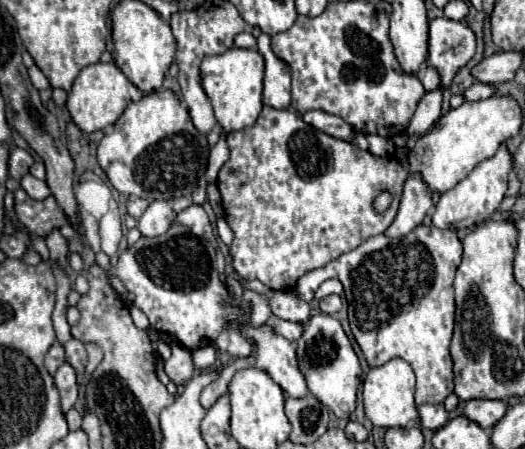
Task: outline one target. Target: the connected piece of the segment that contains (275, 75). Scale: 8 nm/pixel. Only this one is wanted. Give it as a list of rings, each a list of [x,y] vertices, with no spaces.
[[[261,34],[257,38],[257,50],[265,58],[265,88],[263,88],[263,104],[271,108],[289,108],[291,106],[291,74],[289,66],[281,62],[271,52],[271,38]]]

